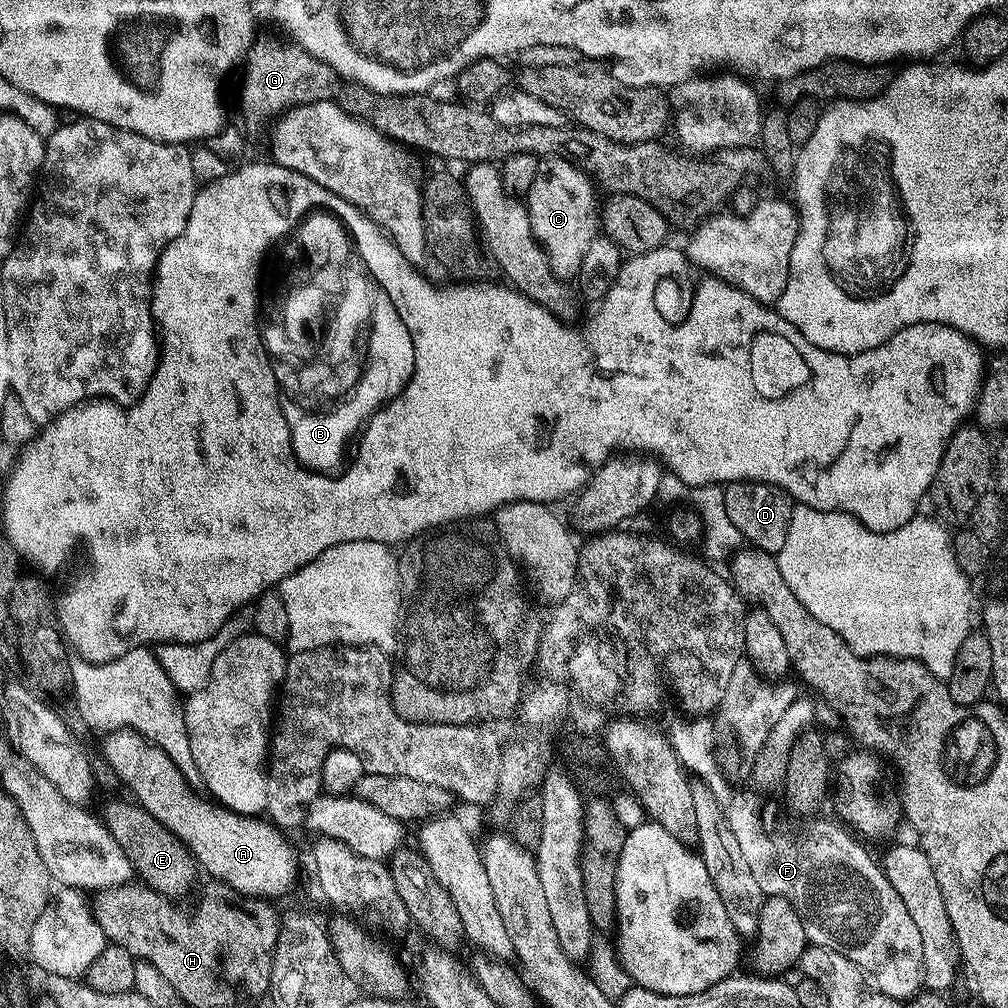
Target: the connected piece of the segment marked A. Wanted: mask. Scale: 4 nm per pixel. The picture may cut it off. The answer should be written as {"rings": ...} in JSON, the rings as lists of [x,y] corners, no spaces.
{"rings":[[[113,728],[107,733],[104,740],[104,760],[112,767],[117,781],[125,789],[133,792],[135,803],[139,804],[162,826],[166,826],[192,852],[192,859],[201,869],[204,868],[212,875],[213,881],[228,884],[236,892],[241,892],[249,898],[273,898],[288,892],[292,888],[292,871],[296,864],[292,861],[292,844],[287,840],[285,833],[275,824],[260,816],[243,816],[232,812],[223,804],[209,798],[199,796],[193,785],[184,779],[181,768],[174,766],[174,762],[156,744],[152,744],[140,732],[132,728]]]}

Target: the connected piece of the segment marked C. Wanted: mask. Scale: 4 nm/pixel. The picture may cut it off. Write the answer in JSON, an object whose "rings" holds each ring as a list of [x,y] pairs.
{"rings":[[[550,156],[539,161],[533,185],[526,195],[530,230],[534,230],[534,238],[548,259],[550,270],[565,282],[579,277],[582,257],[598,235],[600,212],[596,195],[593,181],[569,160]]]}

